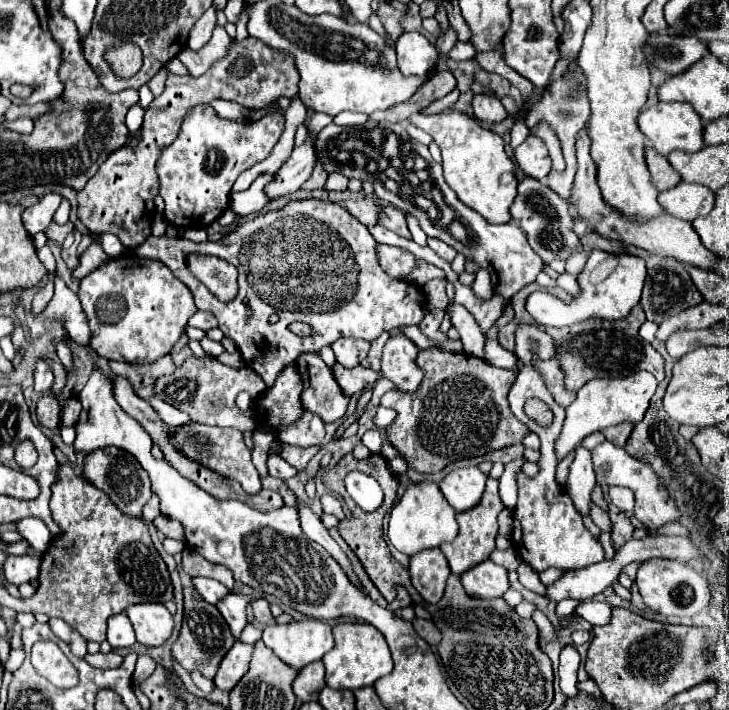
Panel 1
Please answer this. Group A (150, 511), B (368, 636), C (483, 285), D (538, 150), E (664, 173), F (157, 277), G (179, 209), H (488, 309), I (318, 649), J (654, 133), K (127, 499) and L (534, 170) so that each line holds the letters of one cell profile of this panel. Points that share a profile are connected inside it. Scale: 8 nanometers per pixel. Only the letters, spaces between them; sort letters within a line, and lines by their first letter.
A
B
C
D L
E
F
G
H
I
J
K

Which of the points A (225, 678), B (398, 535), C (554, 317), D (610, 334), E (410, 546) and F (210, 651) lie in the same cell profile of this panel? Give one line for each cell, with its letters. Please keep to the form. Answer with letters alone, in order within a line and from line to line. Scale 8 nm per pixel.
A
B E
C
D
F

